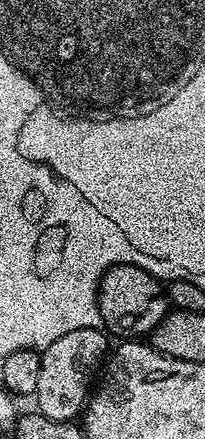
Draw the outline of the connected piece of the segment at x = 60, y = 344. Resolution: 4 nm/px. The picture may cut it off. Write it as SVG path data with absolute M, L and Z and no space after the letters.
M81 327L63 334L45 348L41 355L39 385L33 395L37 400L36 409L53 421L74 421L84 411L95 377L108 353L107 342L108 337L101 328Z

